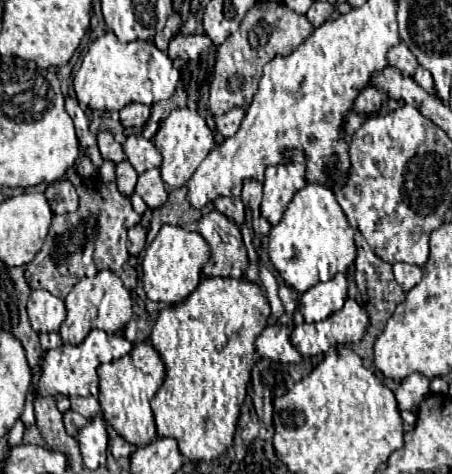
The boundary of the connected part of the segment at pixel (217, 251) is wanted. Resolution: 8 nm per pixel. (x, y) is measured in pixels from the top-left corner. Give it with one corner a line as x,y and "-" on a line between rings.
213,209
199,219
197,233
203,235
211,249
211,257
203,267
203,273
207,277
219,275
241,279
245,275
249,259
241,239
241,231
231,219

